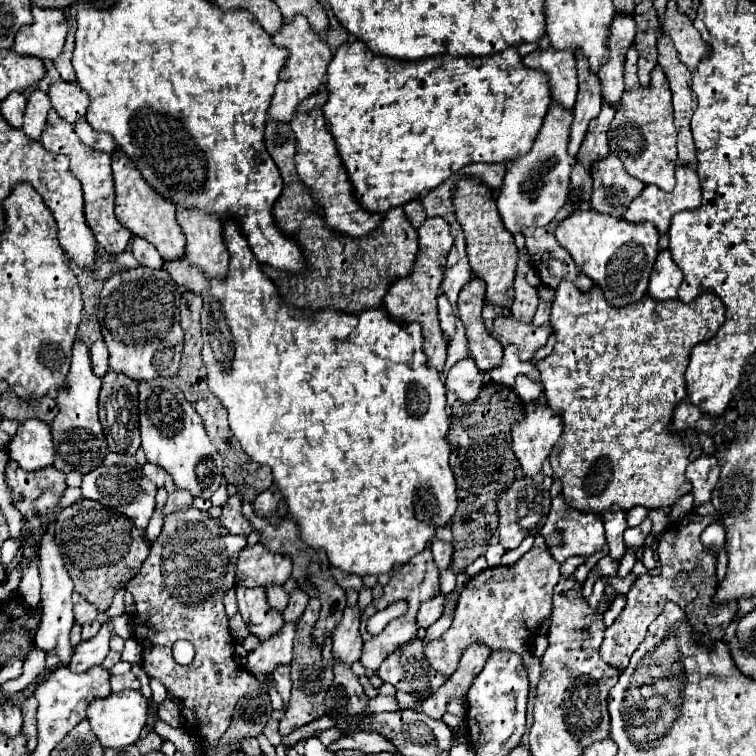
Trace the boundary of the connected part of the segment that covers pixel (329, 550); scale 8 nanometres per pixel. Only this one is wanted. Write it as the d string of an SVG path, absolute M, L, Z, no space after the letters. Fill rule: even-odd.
M226 221L224 223L224 241L226 241L226 247L230 251L230 267L228 267L228 273L224 279L208 279L210 283L210 291L202 297L204 301L204 307L202 307L202 317L200 317L200 325L202 325L202 337L204 337L204 347L202 347L202 357L204 357L204 363L206 363L206 369L208 369L208 385L210 385L210 391L222 401L222 405L228 409L228 421L230 421L230 429L234 433L234 437L240 441L242 449L248 453L248 457L260 465L268 465L274 473L274 483L278 485L278 489L282 491L286 503L288 503L288 511L292 515L292 519L300 525L300 531L302 531L302 541L308 543L310 547L314 549L324 549L326 555L328 555L328 561L332 567L338 567L346 573L356 573L360 577L366 577L366 575L380 575L380 573L388 573L394 563L406 563L410 561L414 555L418 555L428 541L434 541L434 531L436 527L440 525L446 525L450 521L450 517L454 515L456 507L458 507L458 497L456 497L456 481L454 481L454 475L450 471L450 465L448 465L448 457L450 457L450 443L446 439L446 433L450 429L450 417L446 413L446 395L444 395L444 383L440 379L440 373L430 369L428 367L428 357L422 349L422 325L420 323L400 323L396 319L392 319L388 315L388 311L384 307L376 307L376 309L370 309L370 311L362 311L362 315L342 315L342 311L318 311L318 315L310 315L310 311L294 311L294 307L286 307L282 303L282 297L278 295L278 289L274 287L274 283L260 271L260 265L258 261L254 259L254 253L250 251L250 245L246 243L246 237L242 235L242 229L238 227L238 221Z

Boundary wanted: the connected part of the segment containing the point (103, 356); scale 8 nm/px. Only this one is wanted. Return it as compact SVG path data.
M96 341L92 347L90 347L90 355L92 355L92 369L98 377L104 377L104 373L108 371L108 351L106 351L106 345L100 341Z

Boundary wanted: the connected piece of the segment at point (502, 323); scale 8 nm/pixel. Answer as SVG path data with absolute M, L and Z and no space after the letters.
M514 315L496 317L492 329L492 335L496 339L500 339L502 343L514 343L520 349L520 359L530 359L540 347L546 345L552 333L554 329L550 325L536 327L532 323L522 323L514 319Z

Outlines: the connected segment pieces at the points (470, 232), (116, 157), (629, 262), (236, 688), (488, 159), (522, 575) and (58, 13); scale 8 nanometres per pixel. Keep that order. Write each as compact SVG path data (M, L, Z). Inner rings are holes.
M462 177L456 183L454 193L454 209L458 223L466 235L466 251L470 259L472 273L486 281L486 301L500 307L510 307L514 301L514 275L516 275L516 261L518 261L518 249L514 245L512 233L506 231L502 217L498 215L496 201L490 193L492 189L484 185L476 177Z
M116 149L112 155L112 171L114 171L114 185L116 185L116 217L118 221L128 227L136 237L150 241L164 261L182 259L184 257L184 235L176 223L176 207L168 199L162 199L148 183L138 175L138 167L130 163L130 157L122 155L122 149Z
M594 209L574 211L556 227L556 239L572 255L578 269L588 275L614 307L642 299L648 291L650 271L658 255L658 229L652 223L626 223L622 217L602 215Z
M194 505L182 507L166 515L162 533L152 543L140 573L126 583L126 591L130 591L136 601L132 623L134 637L144 647L144 671L182 701L182 713L194 713L190 731L204 737L210 747L216 747L228 729L238 699L254 691L268 691L272 685L270 679L266 685L260 685L256 677L236 661L234 639L222 605L226 587L234 587L236 561L244 547L246 537L230 535L230 531L222 527L222 521L210 517L208 511L200 511ZM178 639L188 639L196 647L196 657L188 667L178 665L172 657L172 645Z
M356 39L338 47L328 67L326 87L328 101L322 107L326 127L336 139L360 205L370 213L406 205L470 163L504 163L526 155L550 107L546 75L528 69L516 47L490 57L438 55L424 61L402 61L374 55Z
M537 534L530 553L526 553L514 565L486 569L468 581L456 605L454 621L450 629L440 639L430 641L424 647L424 655L428 663L436 671L444 675L452 675L458 667L458 659L462 651L470 643L482 641L490 649L508 649L520 653L526 663L530 687L534 689L540 681L540 659L532 655L528 645L530 639L536 637L534 629L538 629L540 623L548 619L552 613L552 589L556 587L558 579L560 579L560 563L552 559L542 535Z
M32 7L34 23L18 31L14 39L14 51L20 55L34 55L38 59L56 59L62 53L68 19L62 9L40 9Z

